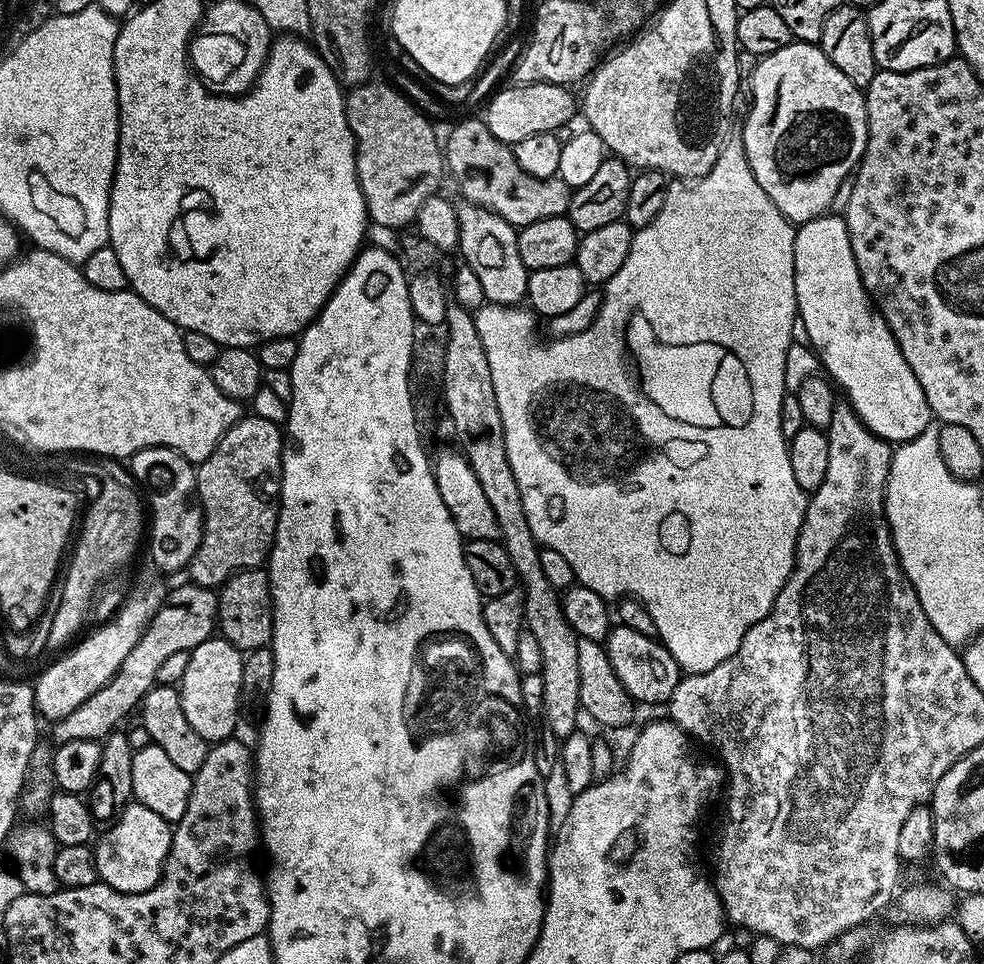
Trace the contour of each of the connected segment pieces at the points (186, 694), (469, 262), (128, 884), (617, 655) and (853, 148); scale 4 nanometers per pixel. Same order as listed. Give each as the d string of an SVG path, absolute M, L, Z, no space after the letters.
M213 638L202 642L188 653L186 674L182 674L180 697L182 710L194 726L197 734L209 742L230 740L237 735L236 723L240 720L242 701L242 670L244 669L245 653L233 646L229 640Z
M460 202L455 209L460 235L458 252L464 255L463 263L467 268L474 270L485 301L502 306L523 305L528 294L529 271L522 262L522 254L518 254L516 225L506 222L506 218L486 210L480 204Z
M129 802L123 805L112 826L101 838L100 845L94 848L97 877L109 884L117 894L150 890L164 875L164 864L168 861L172 846L173 825L154 814L154 810L146 810L146 806Z
M617 623L609 631L608 639L603 641L603 646L610 660L610 666L614 666L614 674L618 676L618 682L626 686L633 700L641 705L667 705L682 673L678 662L674 662L670 650L666 650L666 646L661 644L656 636L638 634L638 630L630 630L630 626Z
M793 42L782 46L782 50L774 50L774 54L761 56L757 62L756 68L750 72L750 79L753 84L753 94L748 105L748 117L744 120L744 133L739 133L738 139L744 143L744 153L746 162L750 162L750 170L754 170L754 178L758 178L758 186L770 194L770 202L782 210L782 214L787 220L791 220L793 225L799 226L808 220L813 220L819 216L825 215L831 209L838 186L842 180L851 177L855 173L860 160L864 157L866 142L868 141L868 115L866 114L866 102L864 101L864 92L816 44L806 44L803 42Z

